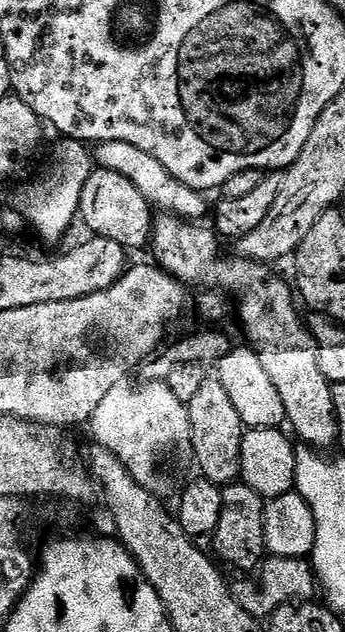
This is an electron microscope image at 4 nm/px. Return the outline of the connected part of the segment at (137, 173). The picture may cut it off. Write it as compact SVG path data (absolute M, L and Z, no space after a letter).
M102 142L95 145L94 164L96 168L110 170L114 174L122 174L122 178L130 178L134 186L138 186L142 198L151 204L153 209L159 210L164 214L179 216L182 220L189 222L203 221L203 216L210 212L210 204L207 204L205 193L196 192L190 186L178 182L158 158L153 158L146 154L146 150L141 150L139 146L133 146L131 142Z

